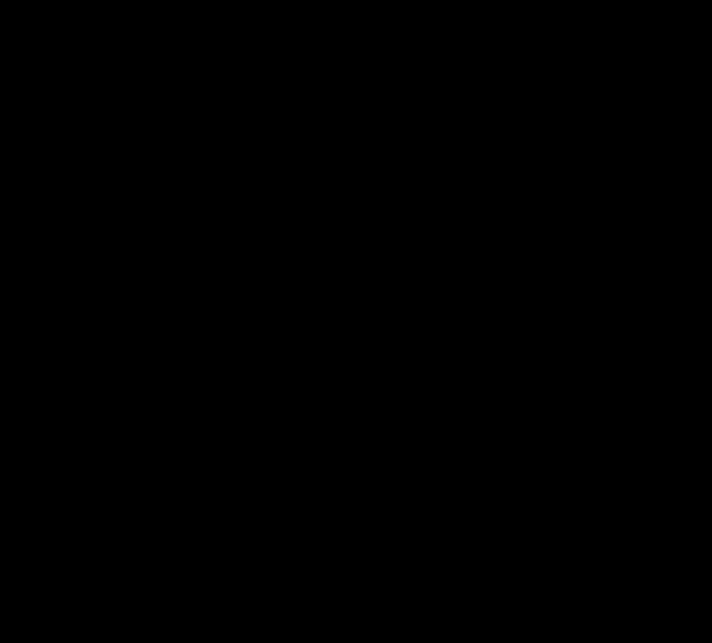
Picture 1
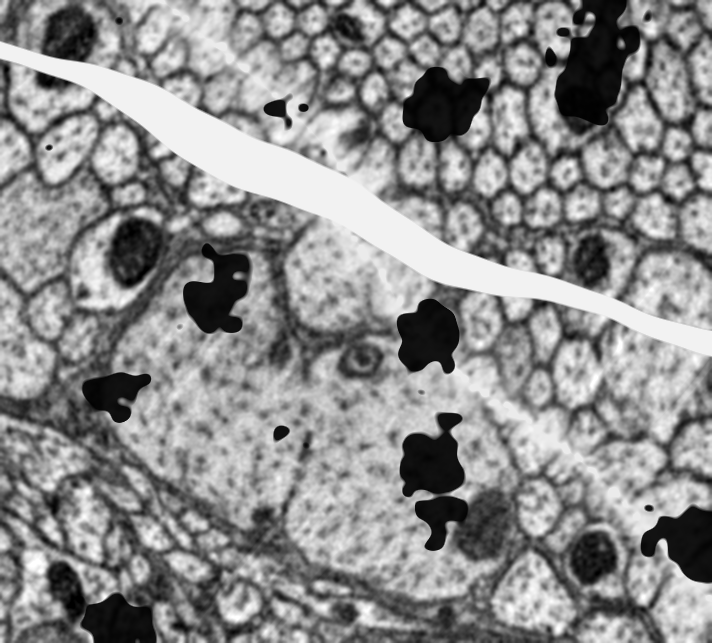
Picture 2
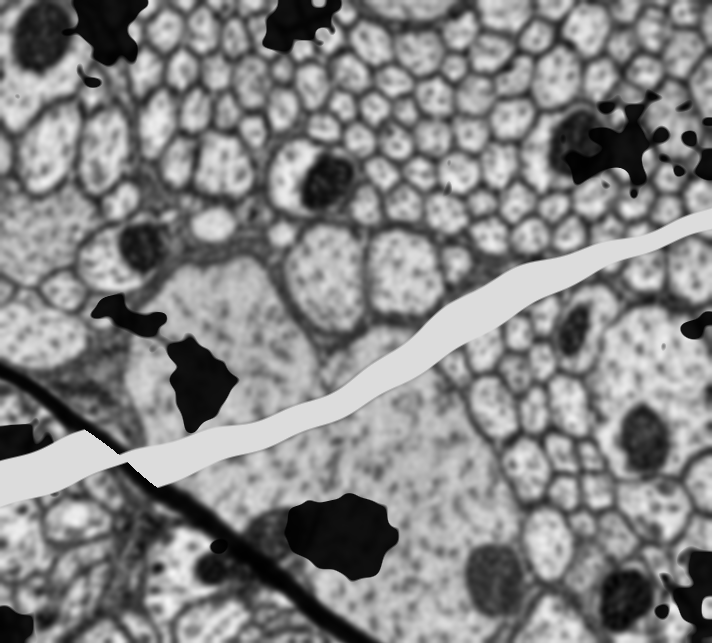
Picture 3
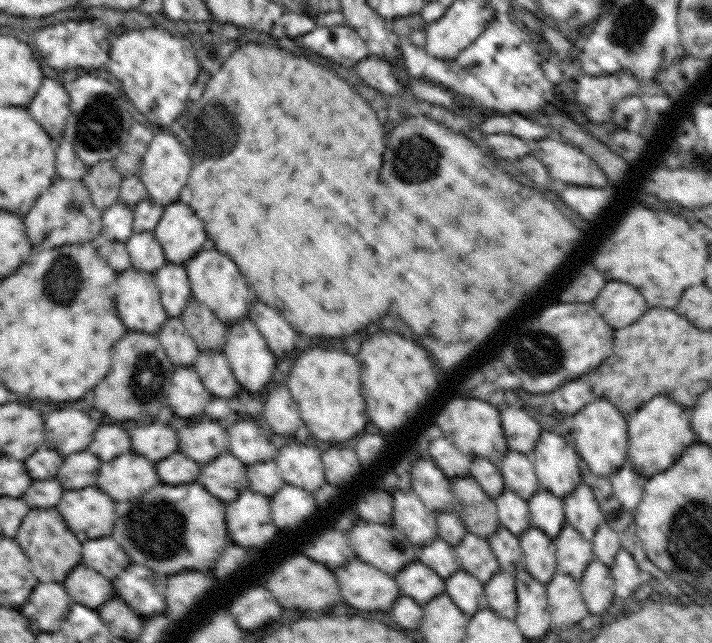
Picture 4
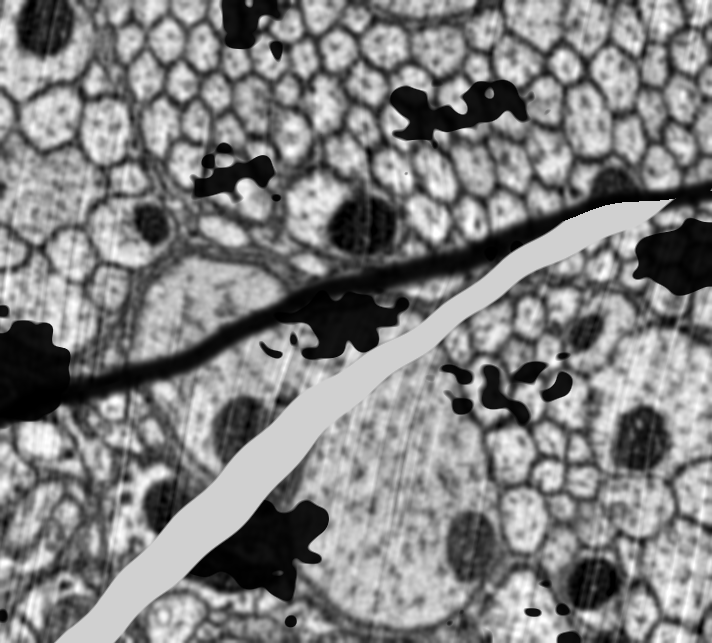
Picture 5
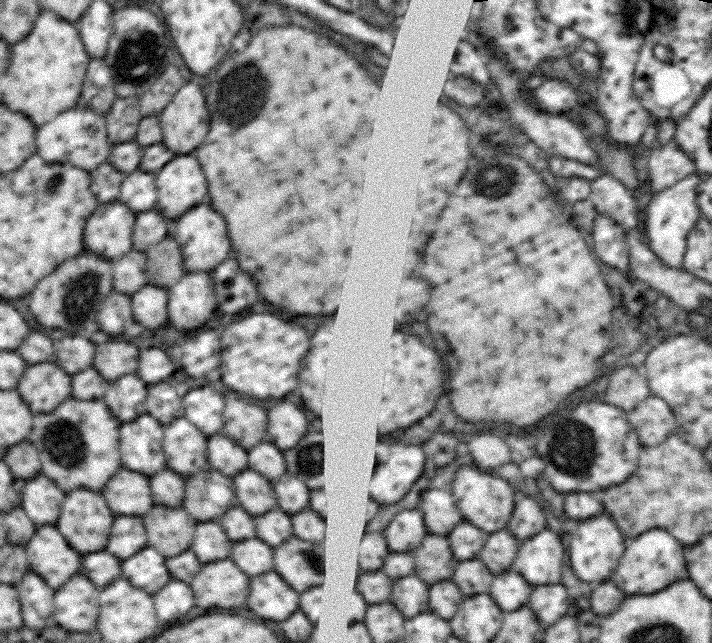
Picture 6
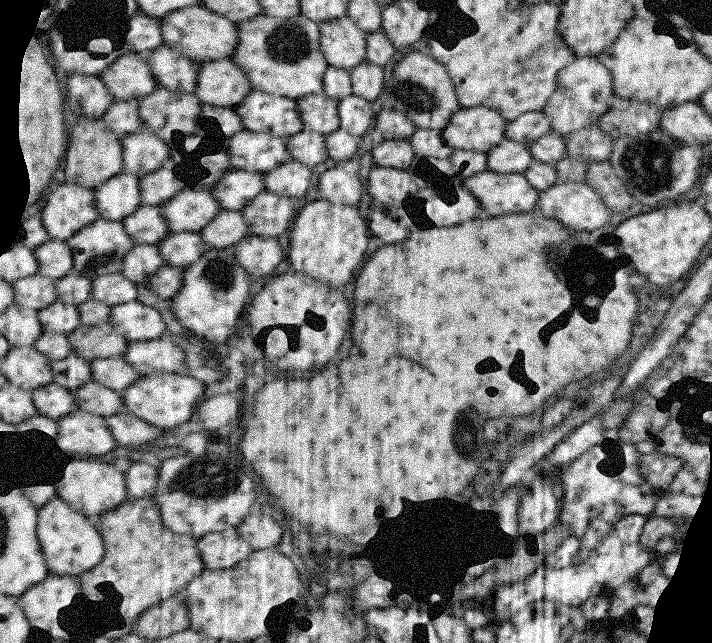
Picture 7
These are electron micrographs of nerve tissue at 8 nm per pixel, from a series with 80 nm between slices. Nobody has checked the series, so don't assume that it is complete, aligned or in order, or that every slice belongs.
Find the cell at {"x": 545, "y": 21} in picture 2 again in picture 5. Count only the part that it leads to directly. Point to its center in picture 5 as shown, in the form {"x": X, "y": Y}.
{"x": 589, "y": 124}

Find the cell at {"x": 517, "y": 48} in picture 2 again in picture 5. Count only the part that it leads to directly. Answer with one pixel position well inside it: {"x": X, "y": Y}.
{"x": 550, "y": 156}

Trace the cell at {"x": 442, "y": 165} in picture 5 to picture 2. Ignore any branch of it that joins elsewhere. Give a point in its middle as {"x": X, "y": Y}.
{"x": 409, "y": 83}

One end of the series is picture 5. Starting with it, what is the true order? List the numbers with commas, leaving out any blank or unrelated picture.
5, 3, 4, 6, 7, 2

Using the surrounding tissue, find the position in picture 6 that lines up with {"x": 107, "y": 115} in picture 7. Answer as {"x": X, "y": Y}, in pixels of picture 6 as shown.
{"x": 185, "y": 584}

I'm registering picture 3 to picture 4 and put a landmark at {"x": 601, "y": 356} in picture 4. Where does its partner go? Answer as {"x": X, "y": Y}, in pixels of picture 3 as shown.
{"x": 84, "y": 242}

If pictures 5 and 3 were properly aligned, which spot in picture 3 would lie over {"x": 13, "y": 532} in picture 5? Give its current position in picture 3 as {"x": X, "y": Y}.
{"x": 39, "y": 606}

